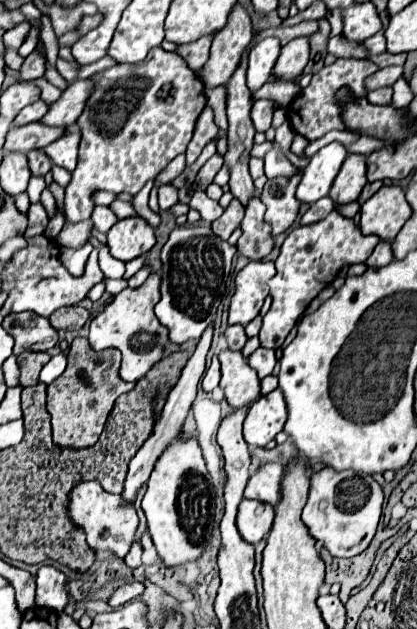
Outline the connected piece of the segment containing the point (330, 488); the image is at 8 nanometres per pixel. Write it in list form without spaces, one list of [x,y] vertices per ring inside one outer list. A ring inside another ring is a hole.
[[[324,467],[310,475],[310,495],[302,521],[308,525],[312,537],[334,557],[354,557],[370,545],[382,515],[382,501],[382,487],[370,475]]]

